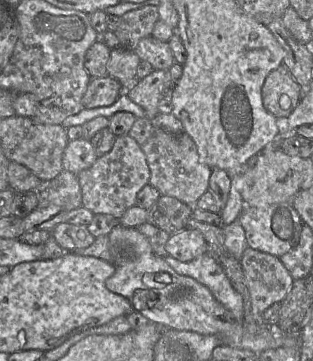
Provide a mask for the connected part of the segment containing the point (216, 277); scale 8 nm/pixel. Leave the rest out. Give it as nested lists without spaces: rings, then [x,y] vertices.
[[[205,253],[190,262],[181,262],[169,255],[164,259],[177,274],[192,277],[206,286],[236,320],[242,321],[243,298],[233,288],[224,269],[213,257]]]

